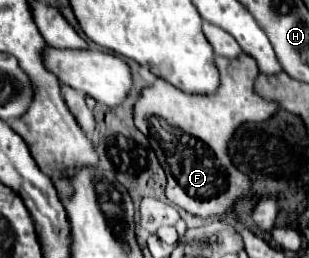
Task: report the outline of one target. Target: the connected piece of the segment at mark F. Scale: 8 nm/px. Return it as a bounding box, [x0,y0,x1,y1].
[133,54,279,218]

